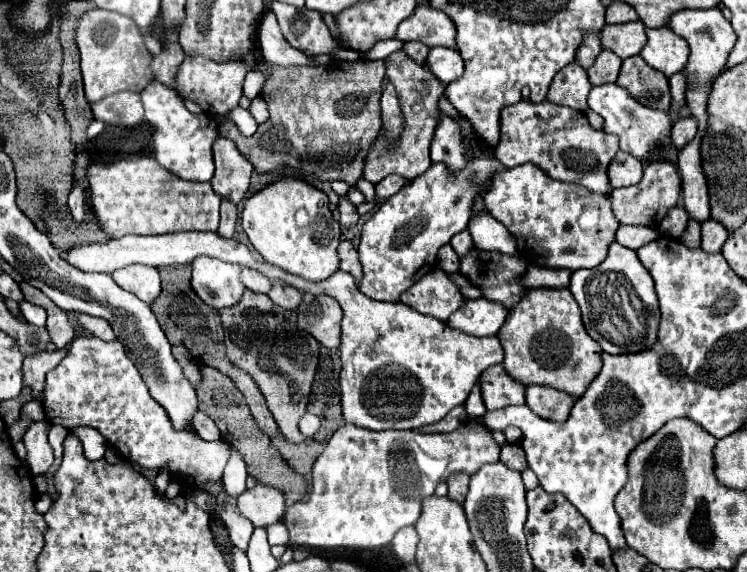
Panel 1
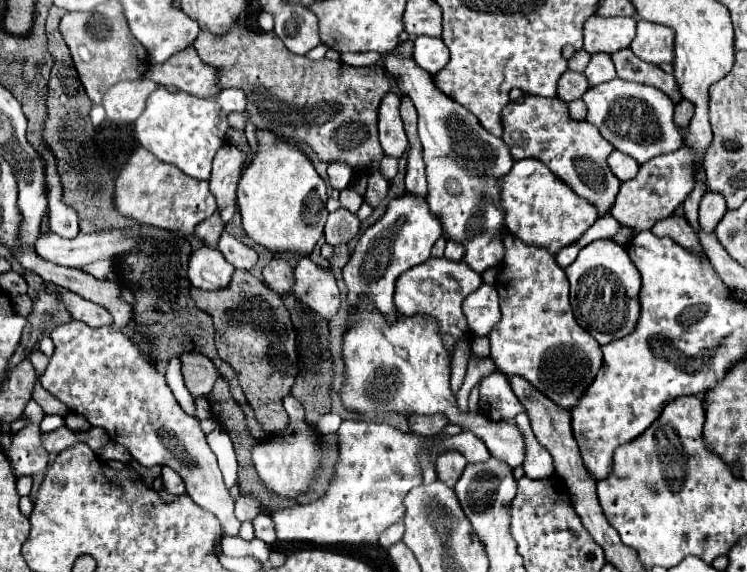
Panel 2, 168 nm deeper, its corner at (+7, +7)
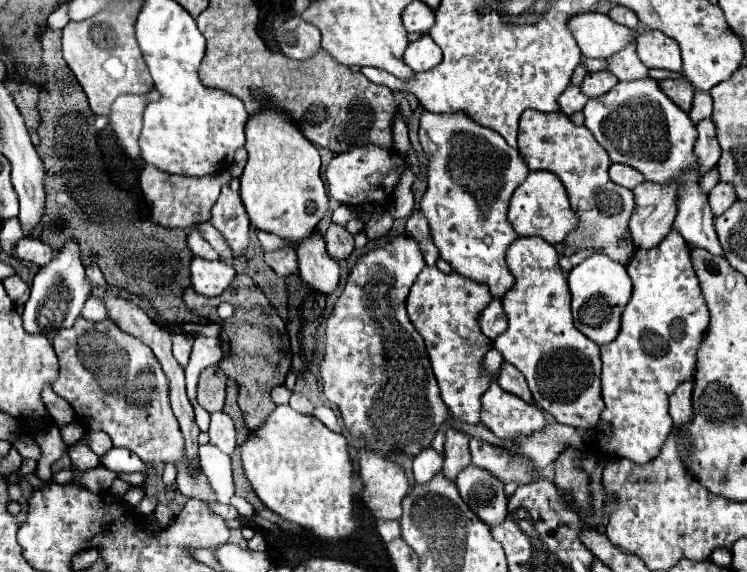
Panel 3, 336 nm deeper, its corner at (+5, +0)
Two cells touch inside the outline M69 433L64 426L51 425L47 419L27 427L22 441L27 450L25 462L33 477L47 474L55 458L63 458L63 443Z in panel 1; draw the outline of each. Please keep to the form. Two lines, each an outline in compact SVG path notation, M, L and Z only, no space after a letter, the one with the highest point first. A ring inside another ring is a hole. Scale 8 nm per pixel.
M47 419L33 422L30 427L27 427L22 437L27 450L25 462L28 463L33 477L47 474L46 472L55 460L53 448L50 447L48 441L50 425Z
M52 424L48 430L48 441L50 447L53 448L54 457L57 459L63 458L63 443L66 436L70 433L64 426Z

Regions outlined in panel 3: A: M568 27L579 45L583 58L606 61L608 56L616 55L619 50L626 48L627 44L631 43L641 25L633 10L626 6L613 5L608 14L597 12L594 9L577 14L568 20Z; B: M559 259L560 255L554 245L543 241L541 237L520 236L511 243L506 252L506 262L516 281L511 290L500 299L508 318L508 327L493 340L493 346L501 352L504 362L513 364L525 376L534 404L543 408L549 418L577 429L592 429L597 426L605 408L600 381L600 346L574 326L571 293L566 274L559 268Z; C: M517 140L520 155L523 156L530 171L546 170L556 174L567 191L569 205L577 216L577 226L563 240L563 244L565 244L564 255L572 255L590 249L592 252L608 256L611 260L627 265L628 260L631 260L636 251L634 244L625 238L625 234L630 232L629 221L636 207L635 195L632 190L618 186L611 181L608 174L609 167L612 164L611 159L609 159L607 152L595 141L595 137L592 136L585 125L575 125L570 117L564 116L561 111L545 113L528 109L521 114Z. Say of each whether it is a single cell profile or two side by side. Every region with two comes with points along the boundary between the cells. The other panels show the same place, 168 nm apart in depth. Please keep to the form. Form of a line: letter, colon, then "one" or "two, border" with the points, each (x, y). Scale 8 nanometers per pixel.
A: two, border (607, 15), (614, 21), (630, 27), (635, 32)
B: one
C: one

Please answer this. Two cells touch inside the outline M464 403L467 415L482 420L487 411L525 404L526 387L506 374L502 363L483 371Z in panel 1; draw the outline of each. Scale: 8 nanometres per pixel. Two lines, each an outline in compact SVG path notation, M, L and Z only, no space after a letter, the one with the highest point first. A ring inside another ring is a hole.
M502 363L484 370L478 382L487 411L525 404L526 387L506 374Z
M479 382L474 384L473 387L474 388L472 388L472 392L469 394L470 396L468 396L464 403L465 410L468 416L482 420L483 416L485 416L487 412L487 408L482 400L481 387Z

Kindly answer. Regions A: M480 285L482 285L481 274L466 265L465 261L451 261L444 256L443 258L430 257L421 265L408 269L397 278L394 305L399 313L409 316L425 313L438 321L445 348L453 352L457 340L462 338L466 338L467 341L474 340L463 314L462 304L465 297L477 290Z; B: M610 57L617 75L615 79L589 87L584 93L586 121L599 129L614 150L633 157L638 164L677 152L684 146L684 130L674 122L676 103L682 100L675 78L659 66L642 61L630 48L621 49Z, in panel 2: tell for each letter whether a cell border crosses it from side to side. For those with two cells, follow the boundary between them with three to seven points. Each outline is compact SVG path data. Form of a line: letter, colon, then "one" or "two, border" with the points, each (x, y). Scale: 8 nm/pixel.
A: one
B: two, border (616, 77), (619, 76), (625, 80), (646, 83), (659, 88), (675, 104)

